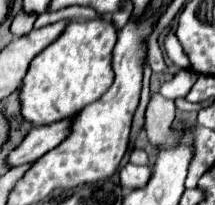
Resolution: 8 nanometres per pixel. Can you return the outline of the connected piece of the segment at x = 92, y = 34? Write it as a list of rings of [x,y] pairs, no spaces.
[[[106,17],[66,25],[64,33],[34,57],[24,77],[24,85],[20,89],[22,115],[34,125],[48,125],[76,115],[80,109],[100,99],[114,81],[112,49],[116,41],[118,29]]]

